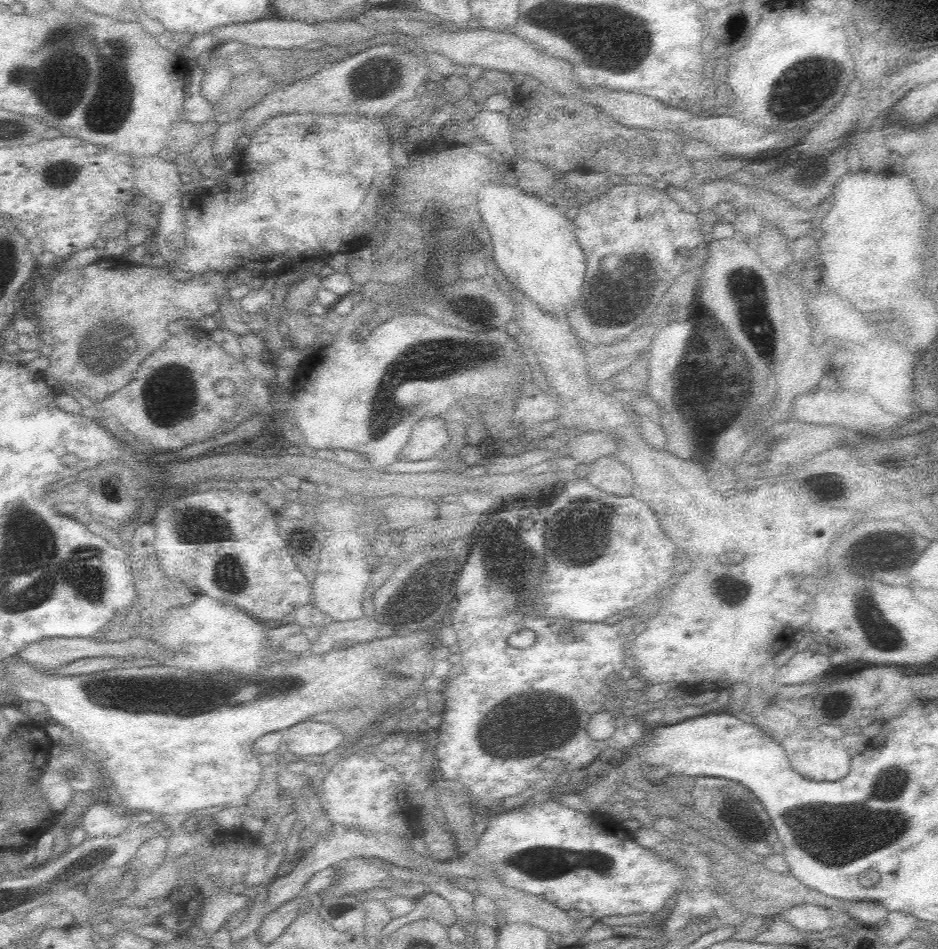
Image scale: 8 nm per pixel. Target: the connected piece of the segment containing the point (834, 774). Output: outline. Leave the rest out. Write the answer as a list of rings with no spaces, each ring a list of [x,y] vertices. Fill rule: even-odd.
[[[794,732],[782,742],[788,750],[790,764],[798,770],[800,776],[808,780],[840,780],[850,770],[850,754],[838,742],[838,752],[834,754],[834,742],[818,732]],[[802,738],[802,740],[800,740]],[[824,738],[824,742],[820,742]]]

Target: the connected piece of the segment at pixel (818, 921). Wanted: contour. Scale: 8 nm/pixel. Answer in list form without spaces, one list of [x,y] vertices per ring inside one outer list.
[[[796,904],[796,906],[780,909],[774,915],[781,916],[803,933],[822,932],[831,926],[828,905]]]

